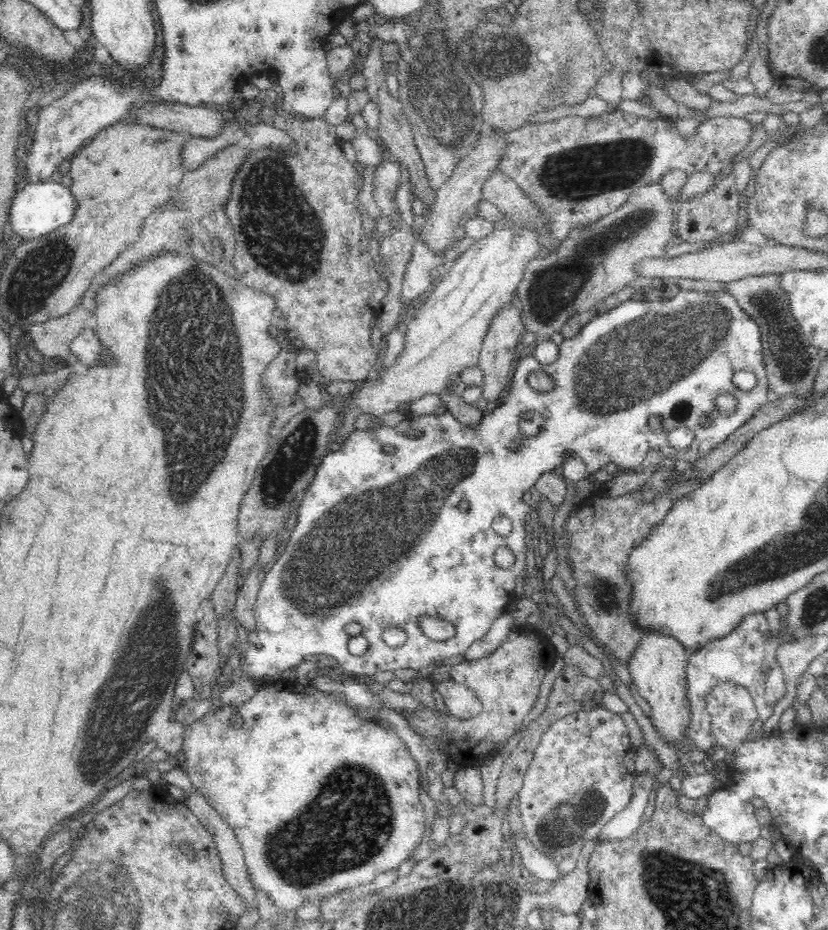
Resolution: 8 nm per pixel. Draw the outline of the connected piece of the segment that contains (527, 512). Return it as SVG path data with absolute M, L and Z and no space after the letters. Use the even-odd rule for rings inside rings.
M679 290L671 301L663 303L652 302L648 305L640 300L625 300L622 304L616 305L610 310L598 313L592 320L589 320L574 336L565 336L564 342L559 346L559 356L552 364L542 365L530 350L518 356L518 361L514 364L510 384L511 390L503 403L497 403L491 406L482 417L477 427L468 427L463 425L450 411L443 414L424 414L417 416L414 413L406 413L406 418L396 426L390 427L378 424L377 429L368 431L368 429L354 429L349 437L342 442L336 449L332 449L322 460L317 468L315 478L312 484L305 490L305 495L296 508L297 522L290 536L290 539L283 550L283 553L276 559L272 568L266 573L265 579L261 582L259 593L255 602L255 628L250 632L247 643L243 647L240 655L235 660L235 668L244 678L267 681L274 674L283 674L290 668L298 666L304 656L310 654L324 654L328 658L336 659L348 677L357 680L369 681L373 674L380 671L395 671L407 669L415 675L427 673L437 659L450 658L456 654L464 655L472 646L473 642L484 638L493 622L504 612L508 611L508 606L514 601L515 584L526 570L526 522L531 519L531 513L535 509L534 503L527 503L522 500L523 495L530 491L532 486L538 482L538 478L544 472L560 471L564 464L564 454L568 452L572 457L577 457L586 465L588 474L595 473L602 467L610 464L612 468L617 467L619 471L634 471L641 468L641 460L648 454L652 448L660 450L662 456L669 457L673 461L686 460L693 463L705 454L712 452L718 444L724 442L732 432L738 430L743 424L746 424L754 413L768 403L767 392L769 382L767 379L766 367L763 363L763 339L760 333L758 323L752 317L744 313L744 309L738 304L736 297L733 297L728 291L698 291L698 290ZM534 370L544 370L554 381L555 387L545 393L537 391L526 384L526 377ZM738 371L750 371L756 375L758 386L750 392L738 388L732 380L732 376ZM720 391L726 391L738 399L738 406L730 414L722 414L715 406L715 398ZM524 412L538 412L544 418L542 427L536 436L526 436L520 431L520 417ZM650 416L662 416L664 419L663 428L660 432L652 431L648 425ZM679 426L686 426L694 432L694 442L686 450L676 450L668 444L668 434ZM414 430L421 430L422 435L418 437L409 437ZM514 441L520 443L520 449L512 451L508 449ZM384 444L394 446L395 452L388 454L382 450ZM462 502L468 504L468 508L462 506ZM496 516L507 516L512 523L512 530L508 535L501 536L492 529L492 520ZM498 548L510 548L514 552L516 562L512 568L504 569L494 563L494 552ZM423 616L434 616L443 618L452 623L455 628L455 634L448 640L430 640L424 636L419 627L419 618ZM357 622L362 626L361 634L368 640L367 651L360 655L352 655L348 651L348 640L351 636L346 631L346 624ZM397 626L406 631L407 641L402 646L390 649L384 642L383 632L387 628Z

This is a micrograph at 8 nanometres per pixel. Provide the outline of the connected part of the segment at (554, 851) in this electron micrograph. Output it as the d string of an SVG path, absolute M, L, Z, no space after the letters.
M604 707L598 709L588 709L587 711L579 711L569 716L564 716L564 719L554 722L552 726L544 732L540 739L538 748L536 748L532 763L528 766L523 778L522 788L518 791L517 808L519 809L520 818L522 821L523 829L526 832L528 839L540 852L545 852L551 856L556 862L560 863L561 859L565 856L571 856L572 852L580 850L584 843L595 840L601 830L620 812L628 806L628 802L632 800L632 782L636 780L639 772L636 772L634 758L636 757L637 750L633 748L630 743L630 734L624 720L619 714L611 712Z

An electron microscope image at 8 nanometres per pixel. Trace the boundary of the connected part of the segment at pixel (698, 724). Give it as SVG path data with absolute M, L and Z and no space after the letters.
M764 613L747 614L730 634L710 640L706 646L688 655L686 678L692 721L687 731L686 743L691 746L691 750L708 753L716 746L715 740L710 735L711 715L708 713L706 700L712 689L721 683L735 683L747 689L763 724L773 715L776 704L785 698L787 694L785 676L775 657L778 646L783 642L778 637L764 636L768 630L770 624Z

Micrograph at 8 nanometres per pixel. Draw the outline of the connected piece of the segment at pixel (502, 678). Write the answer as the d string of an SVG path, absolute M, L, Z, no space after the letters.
M528 624L514 626L508 638L490 656L478 660L466 659L450 670L451 679L468 686L480 700L483 710L478 716L464 720L429 708L405 710L408 726L423 739L441 742L446 747L444 751L448 753L448 759L452 759L454 765L480 765L488 756L496 756L497 747L505 745L522 727L537 702L546 670L552 668L557 656L550 637L544 631Z

